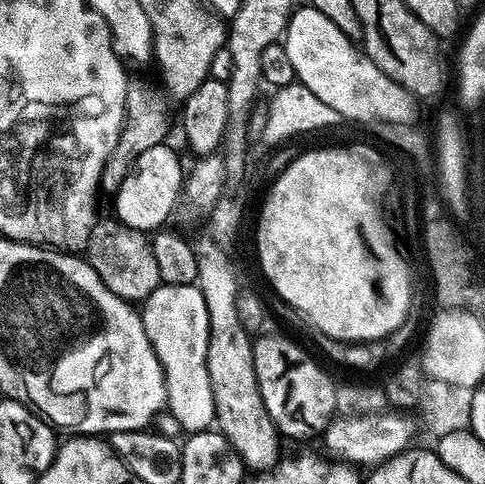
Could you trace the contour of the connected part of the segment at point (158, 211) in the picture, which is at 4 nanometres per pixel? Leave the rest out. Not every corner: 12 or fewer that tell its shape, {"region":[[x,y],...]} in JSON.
{"region":[[147,148],[115,193],[116,221],[160,231],[176,211],[183,166]]}

